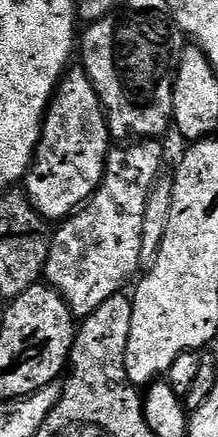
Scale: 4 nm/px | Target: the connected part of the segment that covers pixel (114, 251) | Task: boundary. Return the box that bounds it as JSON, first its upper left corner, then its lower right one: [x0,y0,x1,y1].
[43,138,165,318]

